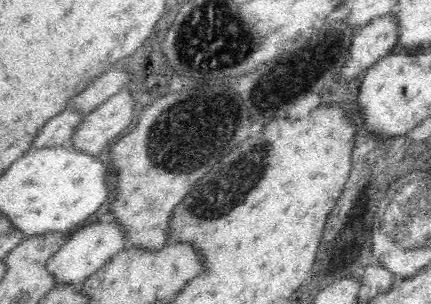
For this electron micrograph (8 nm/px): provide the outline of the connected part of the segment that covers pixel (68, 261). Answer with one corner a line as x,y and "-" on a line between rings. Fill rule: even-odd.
102,221
88,226
80,226
68,234
60,249
53,253
45,263
45,270
51,275
54,286
80,285
98,271
113,255
116,255
123,247
124,238
112,223

